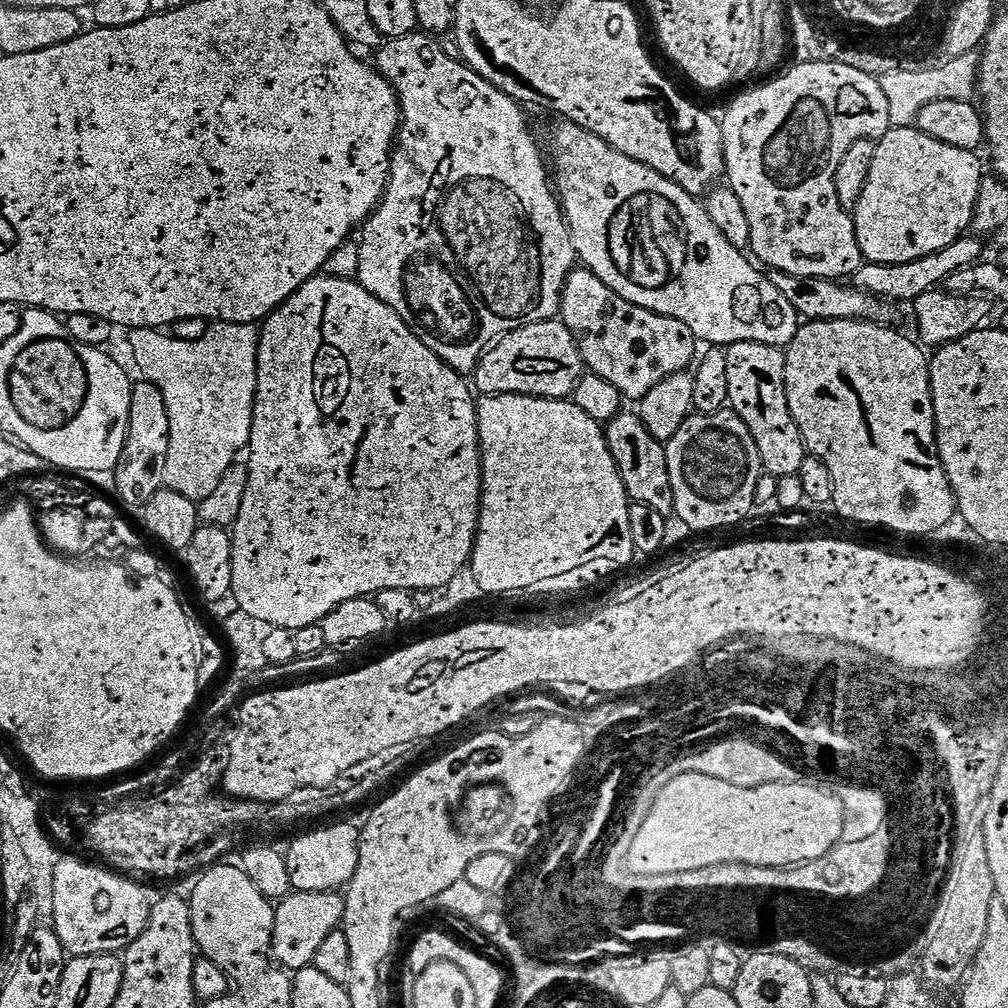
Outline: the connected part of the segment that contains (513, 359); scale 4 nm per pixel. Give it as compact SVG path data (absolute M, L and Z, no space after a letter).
M559 319L527 324L497 340L485 352L474 373L474 388L485 396L522 394L563 400L576 391L578 382L586 374L580 347L572 332Z

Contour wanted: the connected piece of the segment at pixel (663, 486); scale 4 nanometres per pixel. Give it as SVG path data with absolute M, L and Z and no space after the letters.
M621 410L612 420L607 421L606 435L608 448L618 466L618 474L628 491L629 501L654 506L658 514L671 517L676 511L674 490L670 486L670 470L666 462L666 447L641 422L635 411Z

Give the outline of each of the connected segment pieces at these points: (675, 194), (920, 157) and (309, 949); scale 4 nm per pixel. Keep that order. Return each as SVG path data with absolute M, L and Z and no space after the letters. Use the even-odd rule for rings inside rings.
M560 122L560 125L553 130L552 152L556 155L554 188L564 210L564 219L568 222L568 230L572 234L579 263L588 271L593 272L602 282L606 282L606 286L610 286L613 294L626 298L626 302L630 302L634 306L642 306L646 310L657 312L660 316L669 316L686 326L690 326L697 341L704 343L705 340L705 345L708 346L727 346L738 342L762 342L766 346L787 349L791 345L792 339L796 336L802 323L794 306L783 297L777 286L771 284L767 275L743 251L736 249L723 236L721 230L711 221L711 214L705 205L695 195L688 193L686 189L674 181L663 177L661 173L656 173L650 166L614 150L605 140L598 138L593 132L588 132L582 126L571 122Z
M915 126L889 128L877 143L870 178L866 178L866 190L854 213L865 261L914 262L914 258L934 254L961 239L969 231L980 181L986 175L978 157L976 152L946 146Z
M293 891L275 905L276 935L274 960L285 970L307 968L313 963L326 938L344 923L345 897L335 892Z

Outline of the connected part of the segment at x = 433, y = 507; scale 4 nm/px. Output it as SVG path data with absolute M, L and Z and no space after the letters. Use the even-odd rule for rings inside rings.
M317 274L308 280L290 297L281 308L277 308L260 328L260 353L256 370L256 401L254 402L254 422L252 423L252 437L248 440L246 449L246 463L250 482L246 482L246 498L242 498L242 510L238 510L238 518L230 529L232 537L233 586L231 599L236 599L235 607L241 612L250 614L250 618L258 618L272 628L285 628L297 632L299 628L314 626L328 617L342 602L362 600L375 597L376 593L384 590L404 590L413 594L417 592L434 592L443 590L459 572L469 567L472 558L472 548L476 544L476 527L480 525L480 494L484 490L484 474L480 471L480 439L478 438L478 418L476 417L476 400L473 389L463 375L454 371L449 364L434 350L430 350L420 340L414 331L413 325L404 321L405 317L395 312L386 302L382 302L366 290L355 279L343 280Z

